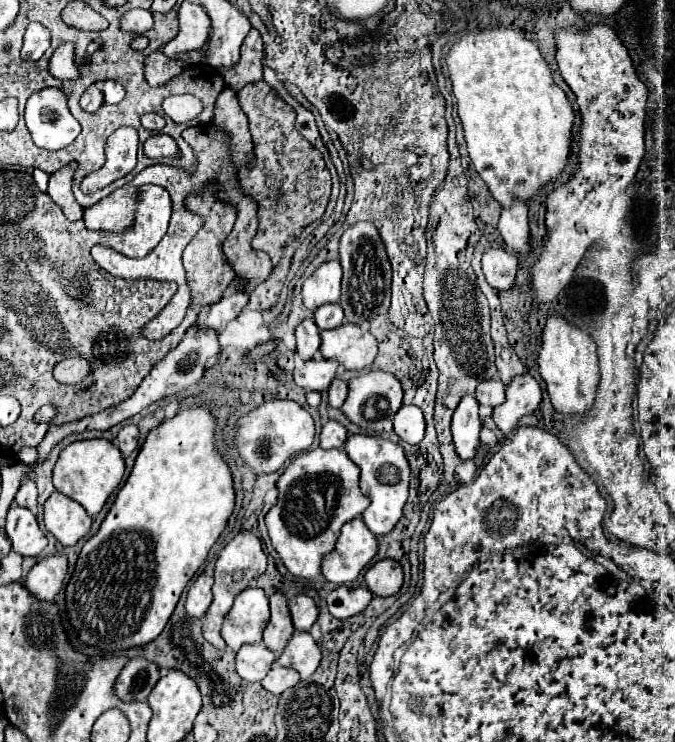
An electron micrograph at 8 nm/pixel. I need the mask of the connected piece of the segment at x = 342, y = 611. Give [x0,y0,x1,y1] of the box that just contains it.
[327,585,373,619]

